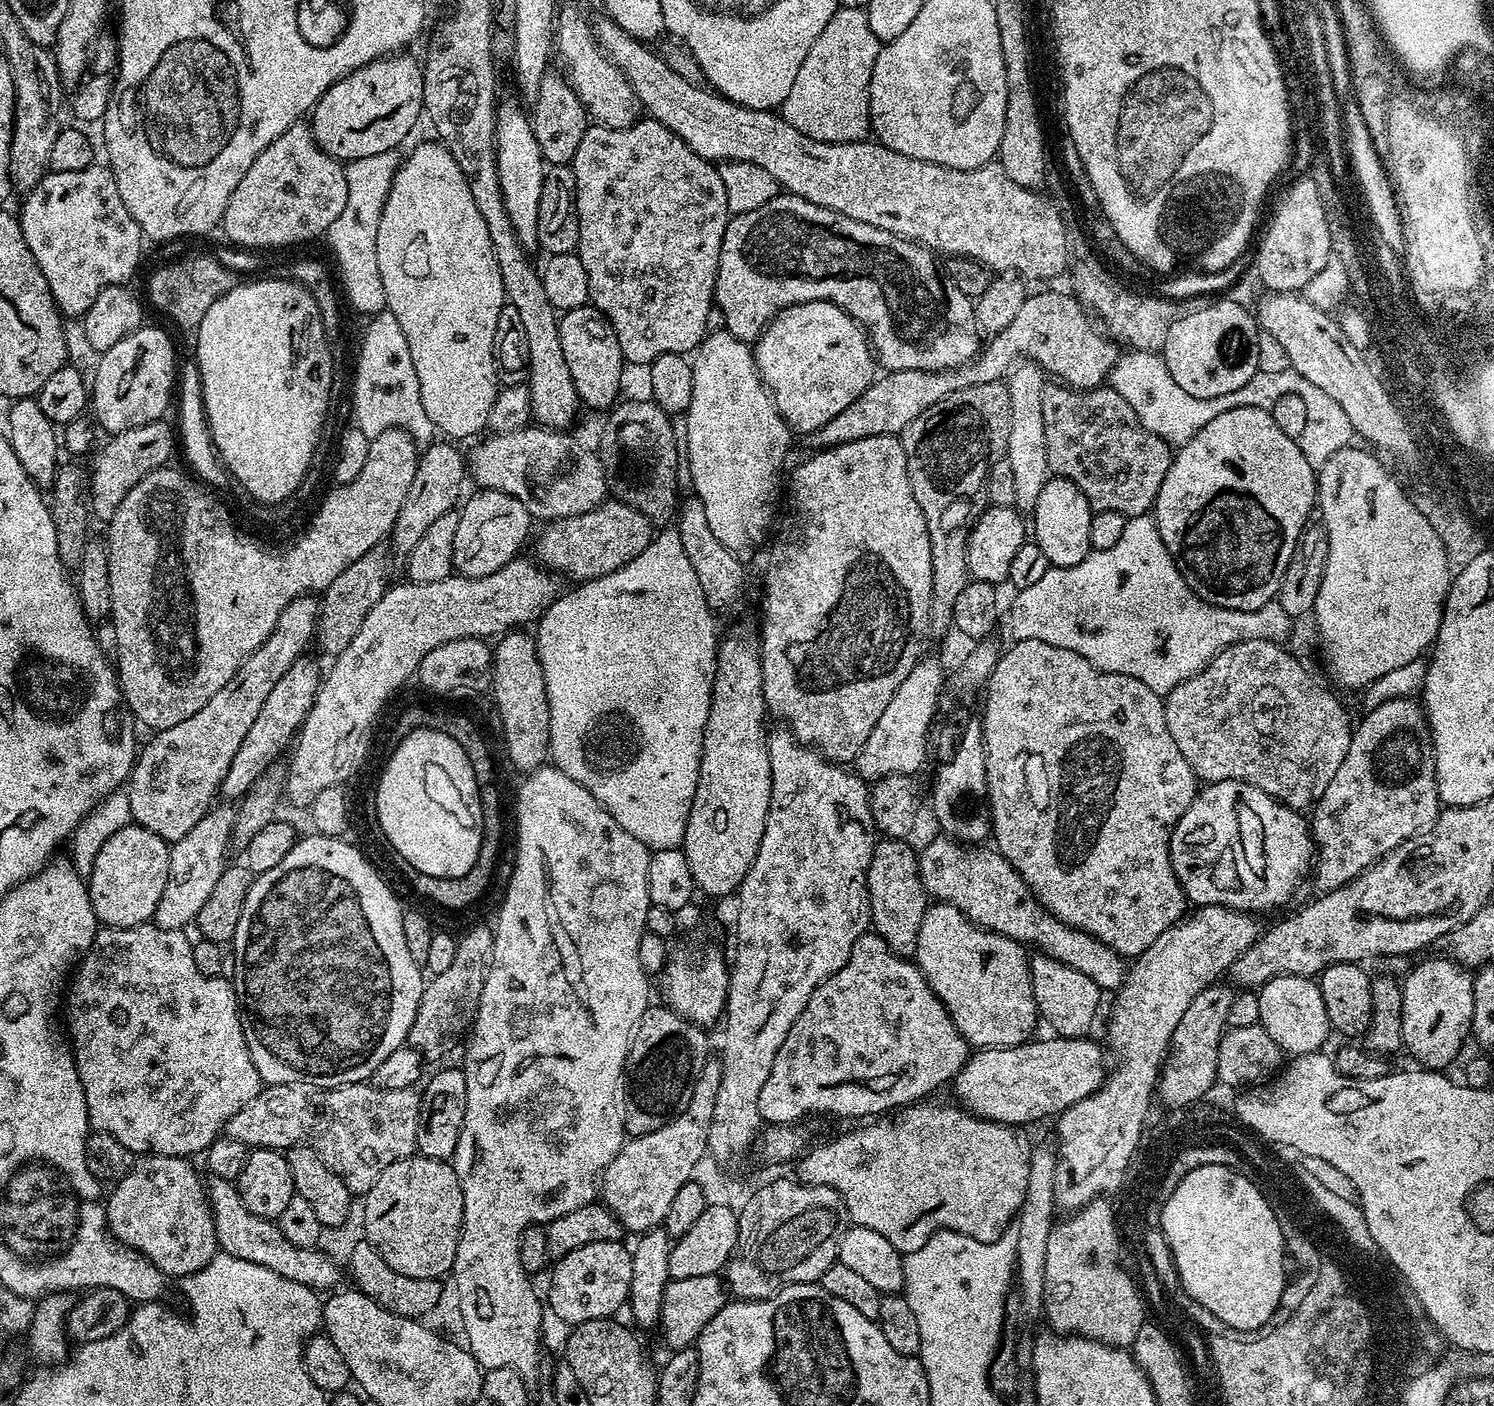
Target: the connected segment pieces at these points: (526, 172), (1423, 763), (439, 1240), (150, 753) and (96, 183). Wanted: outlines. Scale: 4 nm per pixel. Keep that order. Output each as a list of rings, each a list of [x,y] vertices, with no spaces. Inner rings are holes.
[[[501,103],[496,114],[498,186],[506,202],[506,214],[510,214],[510,226],[514,226],[514,234],[518,234],[518,242],[532,250],[538,245],[538,198],[542,198],[546,163],[532,129],[529,113],[516,108]]]
[[[1403,698],[1401,700],[1387,700],[1382,702],[1377,708],[1371,709],[1367,713],[1368,717],[1364,721],[1355,725],[1352,741],[1346,750],[1346,758],[1342,758],[1342,766],[1338,766],[1338,774],[1330,778],[1326,790],[1320,795],[1318,803],[1315,805],[1316,813],[1310,816],[1310,831],[1314,841],[1314,876],[1316,872],[1316,884],[1321,889],[1321,893],[1328,894],[1333,890],[1331,888],[1343,889],[1350,881],[1355,880],[1357,876],[1365,875],[1375,865],[1380,857],[1387,854],[1392,848],[1403,845],[1404,841],[1412,839],[1421,830],[1427,829],[1432,821],[1436,819],[1441,811],[1440,795],[1436,789],[1436,775],[1433,765],[1430,763],[1430,732],[1428,721],[1424,719],[1424,709],[1419,703],[1415,704],[1415,699]]]
[[[413,1154],[394,1162],[378,1174],[362,1200],[367,1243],[382,1254],[390,1270],[398,1270],[406,1278],[431,1280],[451,1273],[460,1241],[460,1223],[464,1221],[464,1203],[458,1174],[449,1161]]]
[[[309,594],[299,596],[294,602],[282,610],[274,630],[258,650],[254,650],[244,661],[240,663],[239,670],[198,710],[198,714],[190,714],[186,722],[178,722],[178,726],[170,726],[166,730],[156,732],[153,740],[148,745],[139,749],[136,757],[136,764],[132,768],[132,774],[126,781],[128,788],[128,808],[132,811],[131,819],[140,824],[146,830],[158,834],[163,840],[174,842],[178,838],[186,838],[194,826],[207,814],[209,808],[213,807],[217,799],[220,783],[226,778],[226,770],[230,770],[230,762],[234,760],[234,754],[238,752],[238,746],[246,738],[246,730],[250,730],[250,722],[262,710],[262,702],[266,702],[266,697],[270,690],[274,690],[274,685],[278,683],[278,678],[290,670],[290,666],[300,656],[305,655],[307,644],[311,645],[316,631],[316,617],[320,615],[320,600],[315,595]]]
[[[97,162],[86,170],[49,171],[23,200],[18,219],[26,238],[26,246],[30,246],[30,254],[34,254],[52,296],[56,299],[56,306],[65,317],[83,318],[86,310],[94,306],[94,298],[98,298],[102,290],[115,284],[129,283],[128,279],[135,274],[140,264],[142,233],[138,222],[130,218],[130,210],[126,210],[122,194],[118,194],[111,168]]]

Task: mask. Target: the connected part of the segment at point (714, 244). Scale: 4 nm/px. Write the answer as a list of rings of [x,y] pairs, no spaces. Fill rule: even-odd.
[[[651,118],[637,119],[628,128],[606,128],[588,126],[582,134],[570,167],[576,183],[576,209],[578,210],[578,242],[576,252],[582,266],[586,266],[586,282],[590,282],[589,301],[610,322],[614,334],[618,338],[618,346],[622,350],[625,361],[629,365],[647,366],[662,354],[688,354],[697,349],[709,331],[708,315],[714,312],[716,299],[716,275],[718,274],[718,258],[722,254],[722,238],[726,234],[726,226],[730,219],[727,206],[726,187],[722,184],[720,169],[715,163],[702,159],[694,150],[682,142],[669,128],[662,126]]]

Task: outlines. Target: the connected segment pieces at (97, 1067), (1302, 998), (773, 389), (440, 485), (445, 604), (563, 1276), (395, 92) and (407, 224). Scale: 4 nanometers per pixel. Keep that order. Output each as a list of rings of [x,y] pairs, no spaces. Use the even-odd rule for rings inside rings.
[[[154,922],[139,924],[133,928],[101,927],[99,931],[97,931],[94,942],[89,946],[88,951],[84,953],[82,959],[79,961],[78,967],[75,969],[74,975],[71,977],[70,983],[66,988],[66,1008],[68,1004],[68,1028],[66,1024],[66,1036],[70,1041],[72,1058],[76,1062],[78,1078],[82,1082],[82,1094],[86,1100],[89,1125],[91,1125],[95,1131],[114,1134],[114,1138],[118,1138],[118,1142],[122,1142],[122,1146],[126,1146],[126,1150],[130,1150],[137,1154],[151,1154],[153,1156],[182,1156],[185,1158],[192,1158],[195,1157],[195,1152],[200,1152],[200,1154],[207,1153],[208,1147],[215,1142],[217,1136],[221,1135],[221,1132],[224,1129],[224,1123],[234,1114],[238,1114],[238,1110],[242,1110],[242,1106],[246,1106],[246,1102],[253,1100],[255,1096],[260,1093],[262,1087],[260,1075],[254,1066],[252,1055],[250,1054],[248,1043],[246,1042],[246,1034],[244,1033],[246,1025],[242,1019],[242,1000],[238,995],[237,985],[235,988],[235,983],[233,983],[231,979],[225,979],[223,976],[207,976],[198,970],[198,966],[194,964],[194,950],[192,949],[193,941],[191,939],[188,940],[188,934],[189,933],[187,931],[178,928],[175,928],[174,930],[159,928],[159,926]]]
[[[1273,976],[1258,989],[1260,1027],[1278,1042],[1281,1053],[1292,1052],[1293,1057],[1308,1052],[1321,1051],[1328,1040],[1330,1025],[1326,1014],[1326,1002],[1322,1002],[1322,990],[1315,979],[1307,976]]]
[[[816,300],[781,308],[755,341],[754,353],[763,385],[796,434],[826,426],[834,414],[842,414],[862,390],[869,388],[878,375],[878,364],[864,329],[830,301]]]
[[[433,442],[420,452],[420,461],[414,470],[414,482],[410,482],[410,494],[406,494],[406,502],[402,502],[402,510],[398,510],[398,518],[390,533],[391,551],[396,551],[400,558],[406,558],[414,550],[414,546],[418,546],[430,522],[453,511],[461,499],[460,487],[464,484],[464,476],[466,480],[466,456],[463,451],[460,453],[456,449],[459,447],[455,443],[444,443],[448,444]]]
[[[517,558],[494,574],[473,580],[469,576],[453,574],[442,578],[442,582],[393,583],[370,610],[370,614],[366,614],[366,622],[362,622],[358,634],[354,634],[354,642],[350,642],[350,646],[346,646],[346,650],[342,650],[342,654],[331,661],[332,669],[323,673],[312,709],[290,748],[292,757],[288,760],[288,777],[282,783],[286,800],[288,796],[290,803],[307,809],[314,798],[326,790],[326,786],[343,783],[355,774],[356,767],[368,756],[368,747],[372,744],[372,727],[380,711],[387,706],[388,699],[407,682],[408,676],[410,680],[430,650],[462,638],[496,638],[509,630],[528,626],[524,624],[531,625],[539,621],[542,613],[557,598],[557,577],[539,563],[529,560]]]
[[[590,1242],[590,1246],[578,1246],[578,1250],[570,1250],[570,1254],[559,1257],[555,1261],[556,1269],[552,1272],[552,1289],[548,1292],[548,1300],[546,1296],[546,1304],[552,1307],[552,1312],[560,1320],[565,1320],[568,1326],[575,1326],[582,1322],[590,1322],[591,1320],[603,1320],[605,1318],[612,1318],[617,1315],[616,1311],[621,1307],[625,1307],[628,1291],[630,1290],[630,1278],[632,1277],[632,1253],[621,1242]]]
[[[393,54],[356,68],[349,76],[336,80],[322,94],[322,98],[310,113],[310,127],[318,146],[335,160],[349,162],[367,158],[383,151],[399,149],[399,144],[412,132],[424,112],[424,70],[419,59],[409,54]]]
[[[435,143],[418,145],[408,157],[407,155],[403,157],[400,167],[395,172],[389,196],[386,198],[382,210],[381,221],[378,222],[378,274],[382,274],[382,290],[386,290],[387,311],[392,312],[394,317],[397,318],[398,325],[401,326],[410,348],[414,370],[417,371],[422,406],[437,433],[445,432],[448,435],[445,437],[461,442],[460,440],[466,439],[467,436],[477,435],[476,437],[479,437],[488,428],[490,410],[494,406],[498,391],[494,330],[498,326],[498,314],[505,306],[506,297],[502,286],[502,274],[498,270],[498,262],[494,258],[490,234],[486,230],[486,222],[482,222],[482,214],[478,214],[478,206],[474,206],[474,198],[470,198],[470,186],[466,182],[462,170],[458,170],[458,162],[454,162],[454,158],[443,143]]]

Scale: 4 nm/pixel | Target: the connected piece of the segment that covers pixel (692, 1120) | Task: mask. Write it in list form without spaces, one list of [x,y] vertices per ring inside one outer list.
[[[710,1058],[694,1082],[694,1094],[686,1110],[682,1110],[682,1114],[678,1114],[666,1126],[650,1130],[650,1134],[625,1139],[620,1153],[604,1167],[602,1179],[598,1184],[602,1203],[616,1215],[618,1222],[622,1222],[622,1226],[629,1233],[643,1234],[652,1228],[661,1227],[678,1190],[682,1190],[682,1186],[686,1186],[686,1182],[697,1175],[696,1167],[699,1166],[700,1159],[705,1159],[708,1150],[708,1131],[714,1118],[714,1098],[718,1098],[718,1082],[721,1078],[722,1066],[719,1059]]]

